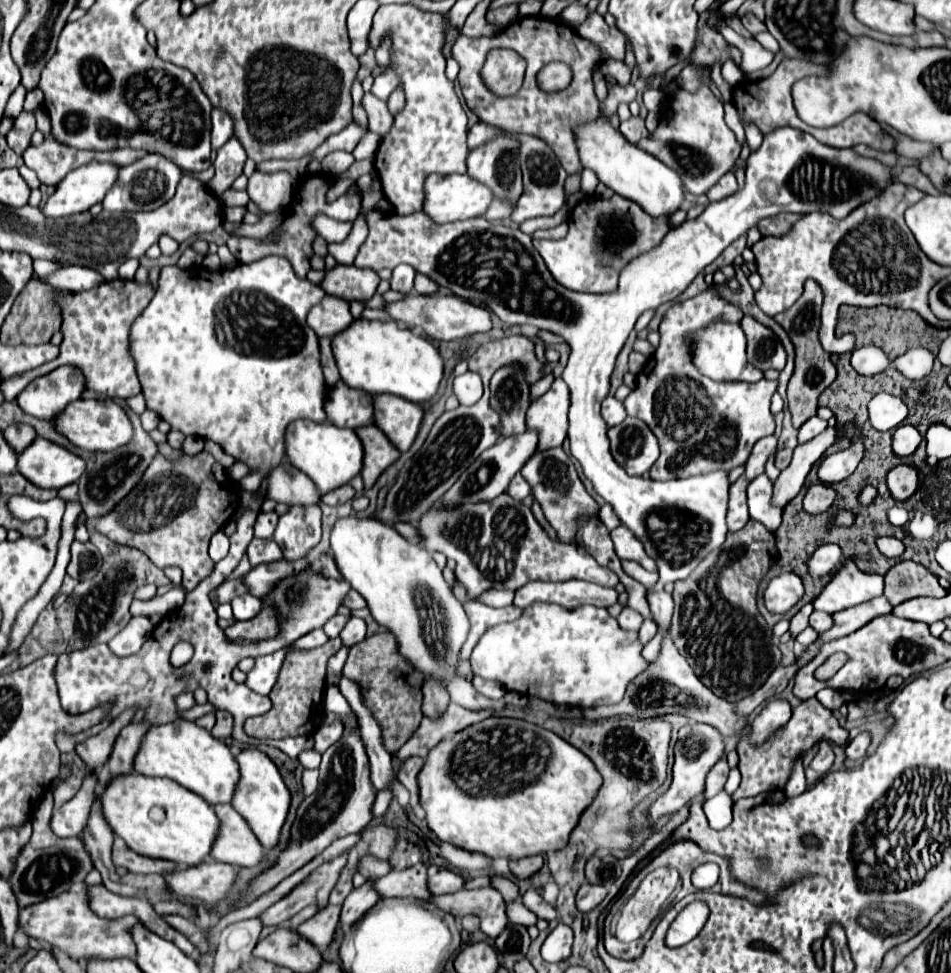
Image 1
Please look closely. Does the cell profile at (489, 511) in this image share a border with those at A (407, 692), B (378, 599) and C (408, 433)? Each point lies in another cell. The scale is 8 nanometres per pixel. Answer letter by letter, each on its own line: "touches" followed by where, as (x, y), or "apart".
A: apart
B: touches (467, 630)
C: apart

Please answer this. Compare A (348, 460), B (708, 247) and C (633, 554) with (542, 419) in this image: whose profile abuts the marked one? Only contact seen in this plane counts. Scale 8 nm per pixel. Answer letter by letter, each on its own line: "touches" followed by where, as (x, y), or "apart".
A: apart
B: touches (568, 407)
C: apart

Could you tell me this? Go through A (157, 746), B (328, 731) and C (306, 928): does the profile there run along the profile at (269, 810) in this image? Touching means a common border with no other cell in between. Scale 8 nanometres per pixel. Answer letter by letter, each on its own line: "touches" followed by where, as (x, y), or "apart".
A: touches (238, 781)
B: apart
C: apart

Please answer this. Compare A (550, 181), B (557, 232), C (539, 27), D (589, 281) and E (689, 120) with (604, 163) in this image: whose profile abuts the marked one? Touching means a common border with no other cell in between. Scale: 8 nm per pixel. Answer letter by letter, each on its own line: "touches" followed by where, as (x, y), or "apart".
A: apart
B: apart
C: touches (577, 140)
D: touches (640, 205)
E: touches (664, 164)

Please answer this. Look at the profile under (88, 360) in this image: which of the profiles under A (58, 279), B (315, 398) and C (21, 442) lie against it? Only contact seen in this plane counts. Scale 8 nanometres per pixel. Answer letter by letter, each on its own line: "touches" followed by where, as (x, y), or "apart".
A: touches (83, 290)
B: touches (130, 332)
C: apart

